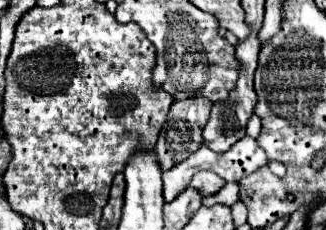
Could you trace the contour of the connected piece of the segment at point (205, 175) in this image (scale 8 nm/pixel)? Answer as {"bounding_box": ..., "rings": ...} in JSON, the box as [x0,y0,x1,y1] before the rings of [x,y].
{"bounding_box":[191,171,225,195],"rings":[[[199,171],[191,179],[191,187],[199,189],[203,195],[215,195],[223,185],[225,185],[225,181],[219,175],[215,175],[213,171]]]}

